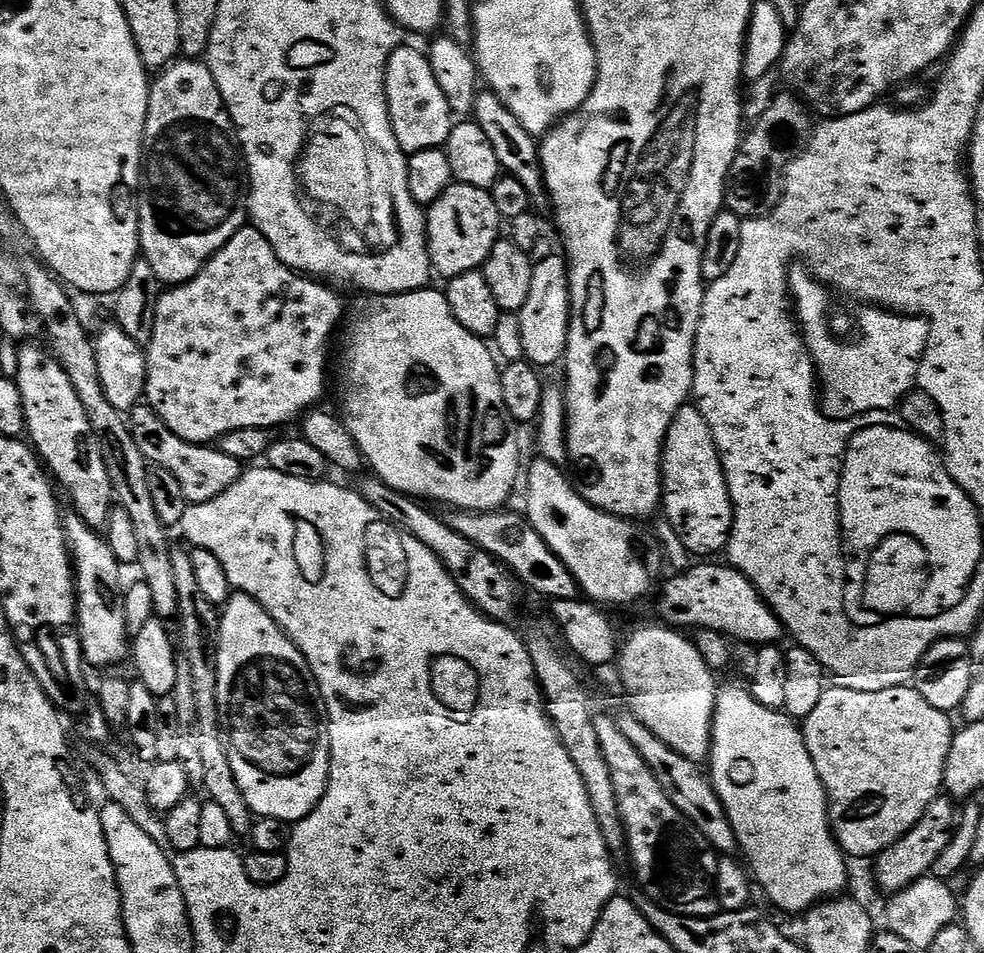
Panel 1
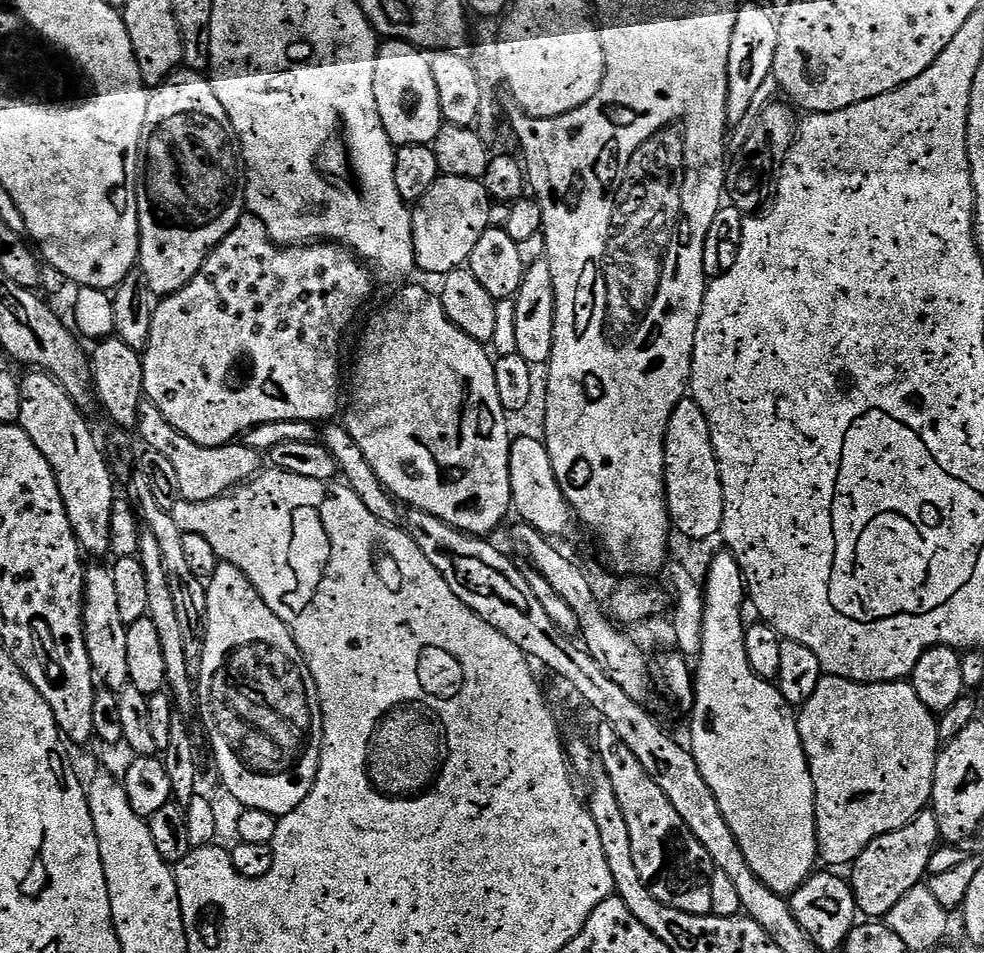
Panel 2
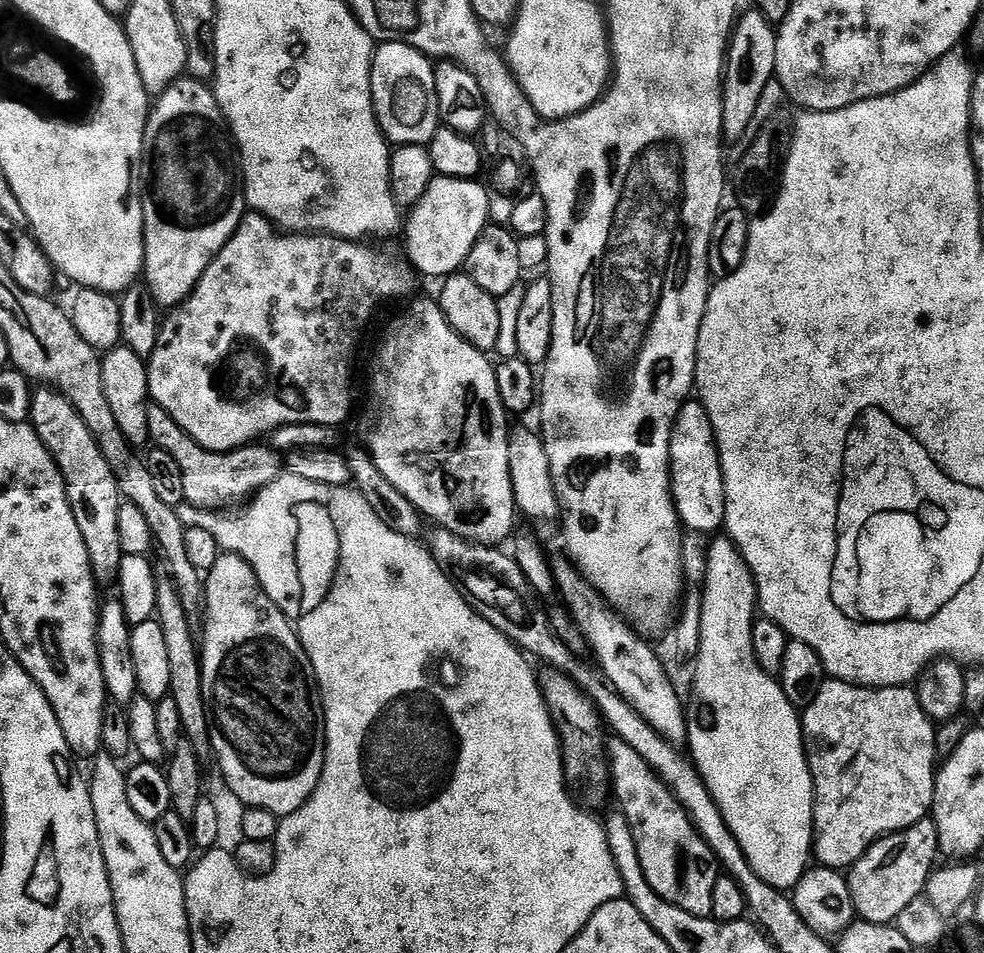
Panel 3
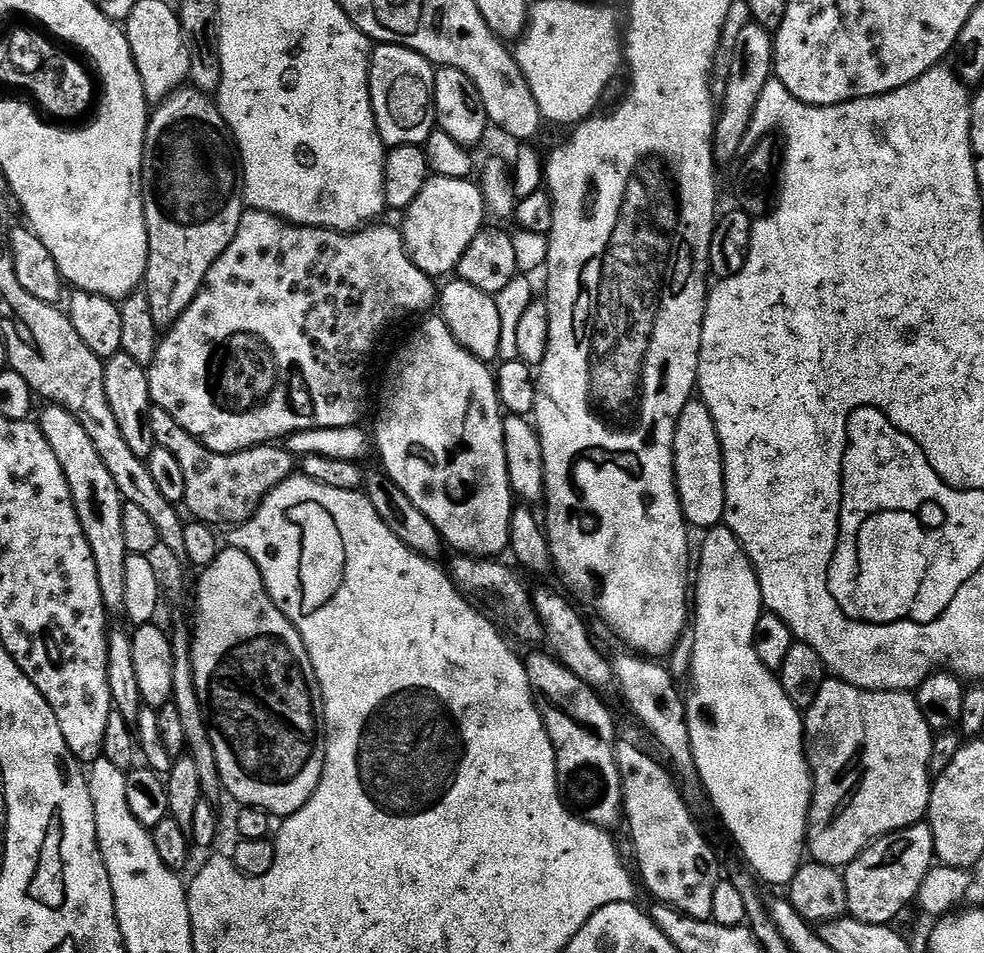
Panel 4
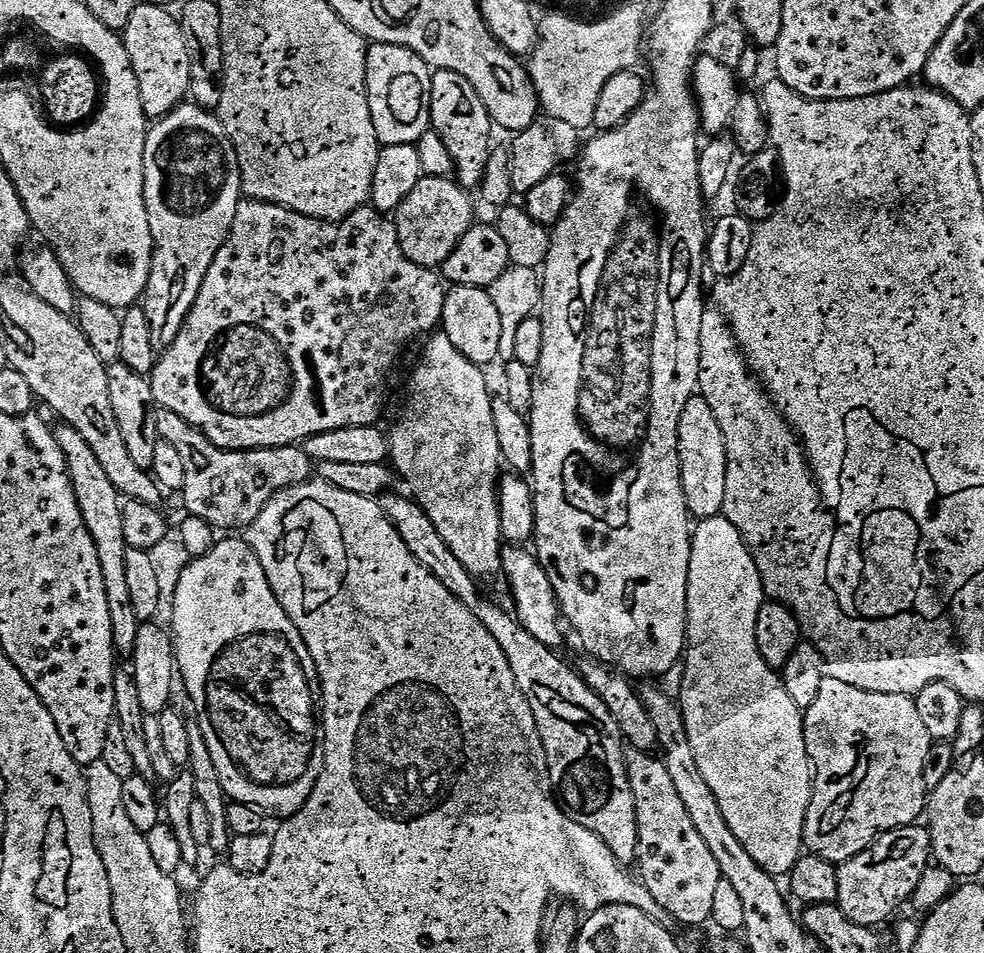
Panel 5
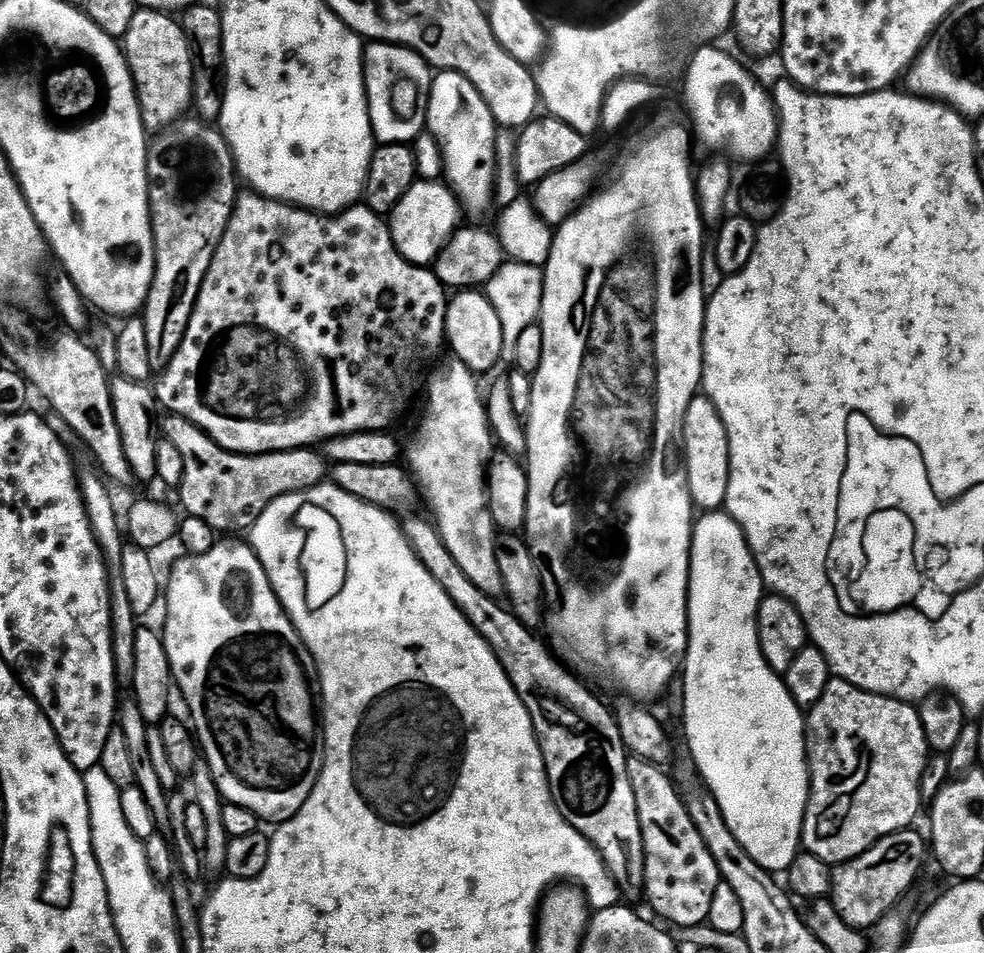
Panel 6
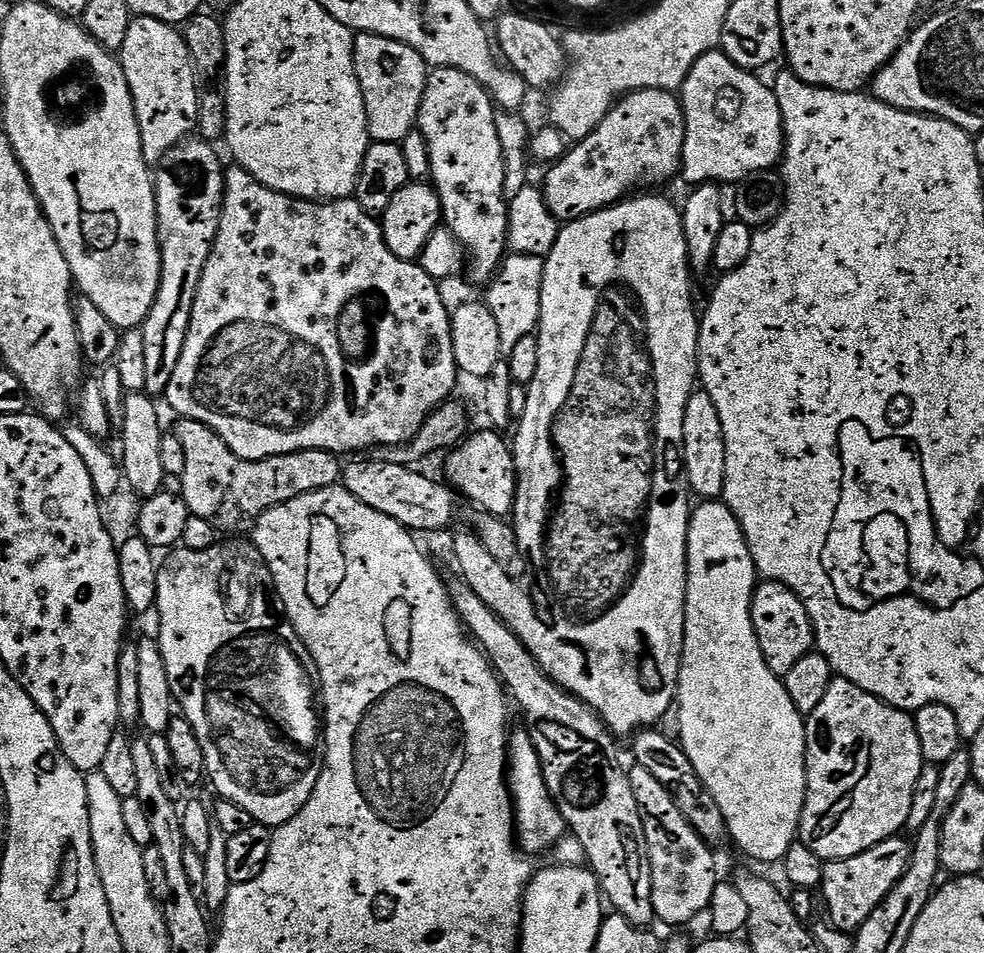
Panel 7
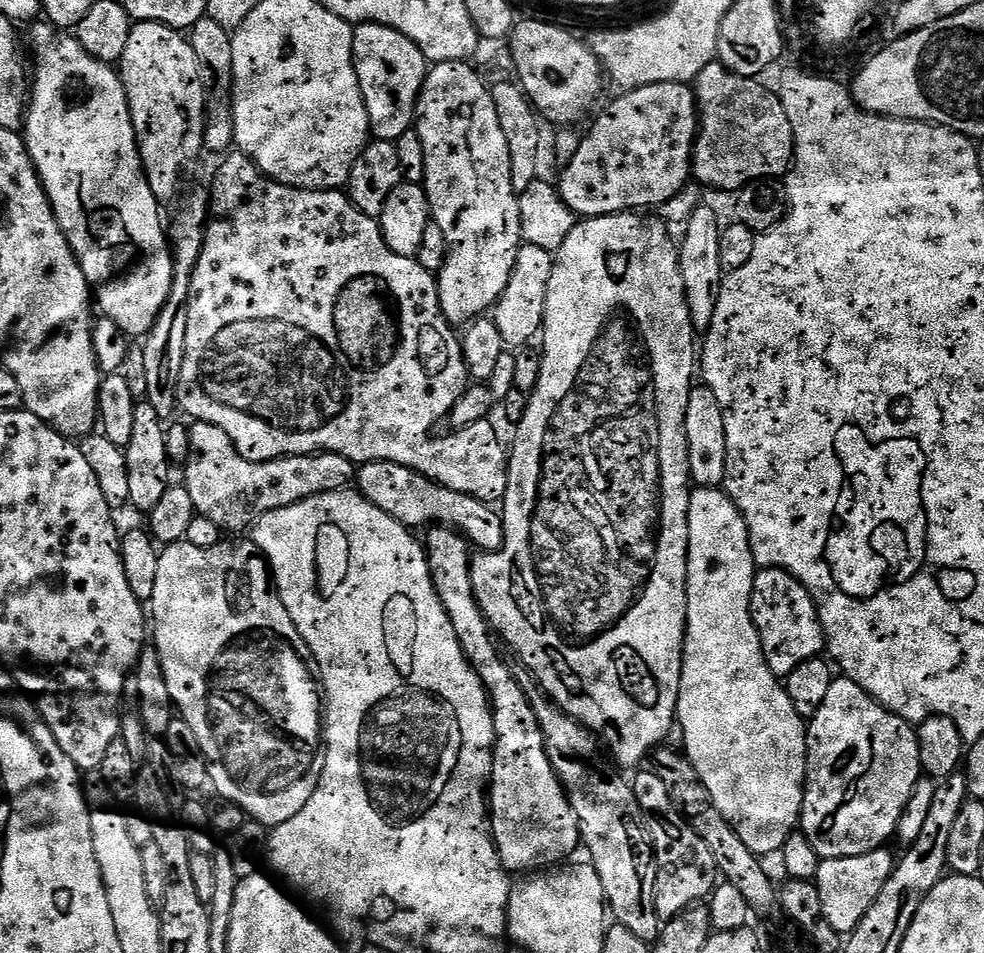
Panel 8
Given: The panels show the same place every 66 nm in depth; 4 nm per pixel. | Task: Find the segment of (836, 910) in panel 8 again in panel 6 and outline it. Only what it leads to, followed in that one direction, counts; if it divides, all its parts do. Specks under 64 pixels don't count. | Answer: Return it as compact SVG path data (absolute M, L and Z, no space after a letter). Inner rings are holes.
M916 830L895 832L882 838L858 858L839 865L832 873L830 899L841 921L857 930L870 930L911 888L920 876L926 856L926 840Z

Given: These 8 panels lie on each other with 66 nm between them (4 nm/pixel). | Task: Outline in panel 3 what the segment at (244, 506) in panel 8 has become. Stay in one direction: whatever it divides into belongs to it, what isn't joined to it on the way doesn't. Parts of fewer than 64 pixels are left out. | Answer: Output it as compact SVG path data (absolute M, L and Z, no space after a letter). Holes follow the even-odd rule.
M149 403L148 417L152 435L151 443L166 454L170 454L174 462L178 462L182 470L182 483L186 490L185 501L202 509L203 512L216 514L221 510L231 509L228 508L231 504L255 497L261 488L280 479L282 475L281 453L271 447L245 446L237 448L234 452L211 452L203 448L197 440L188 437L174 422L174 418L170 418L166 410L162 410L162 406Z

